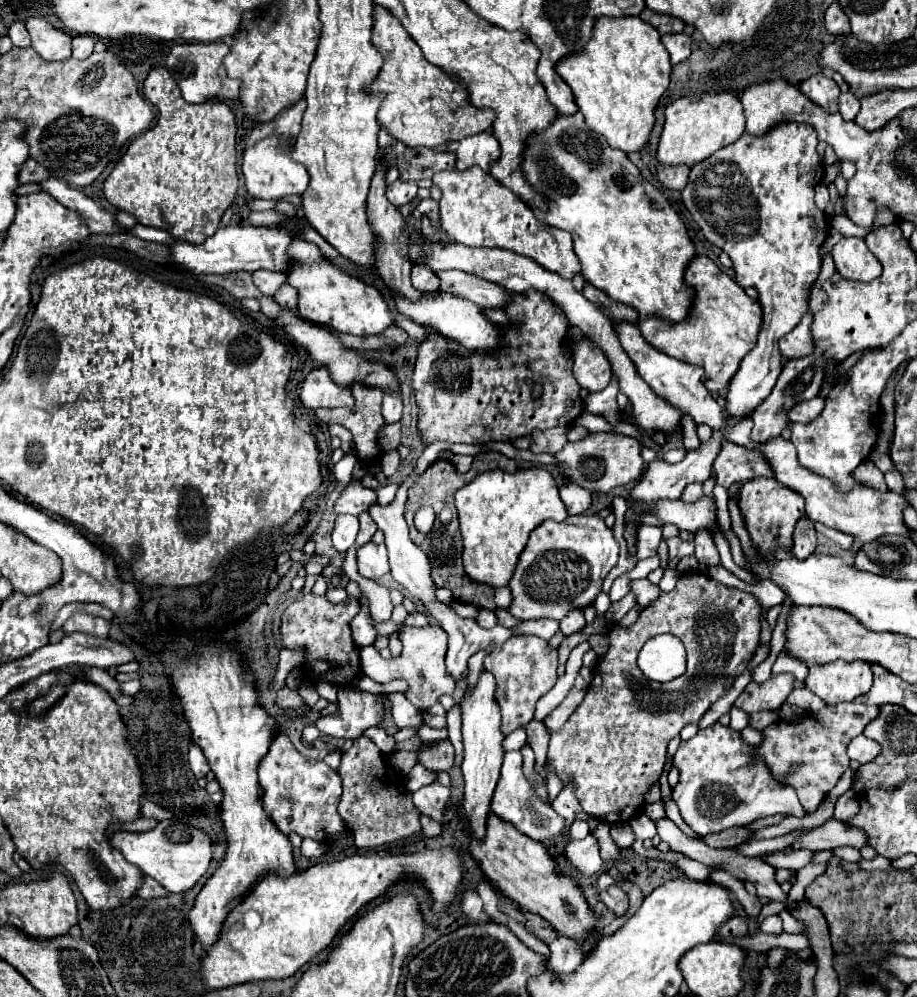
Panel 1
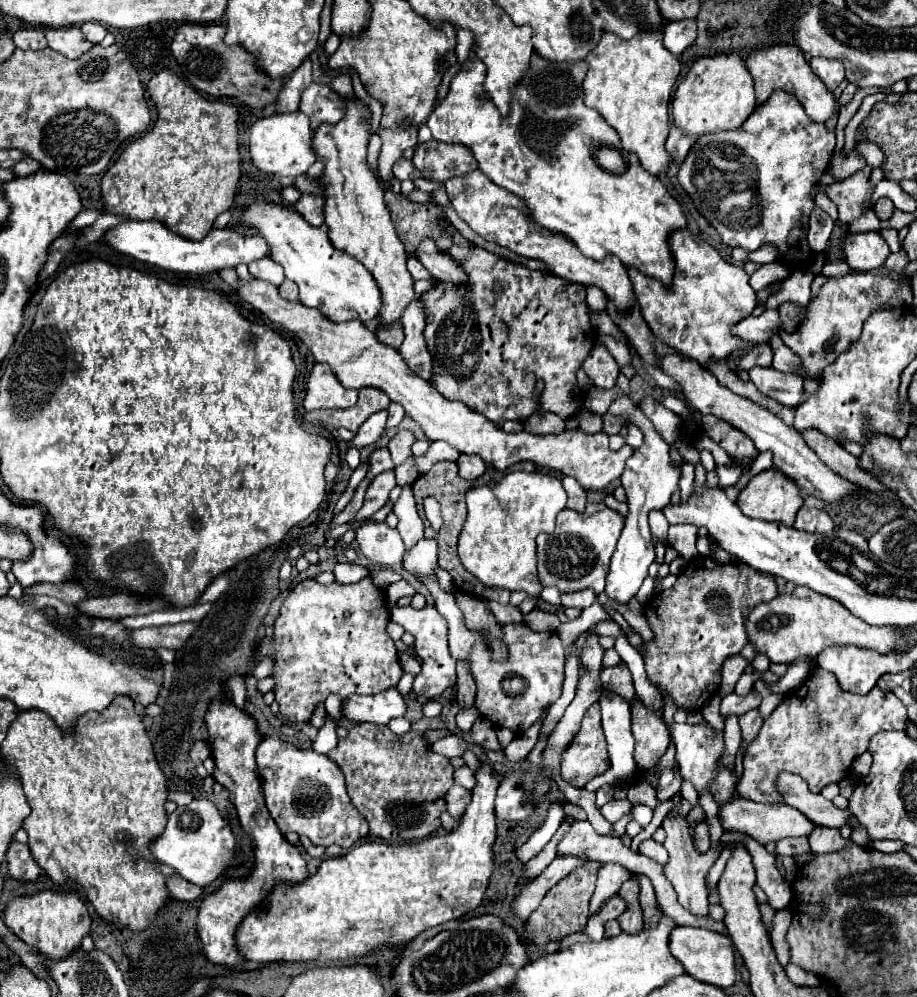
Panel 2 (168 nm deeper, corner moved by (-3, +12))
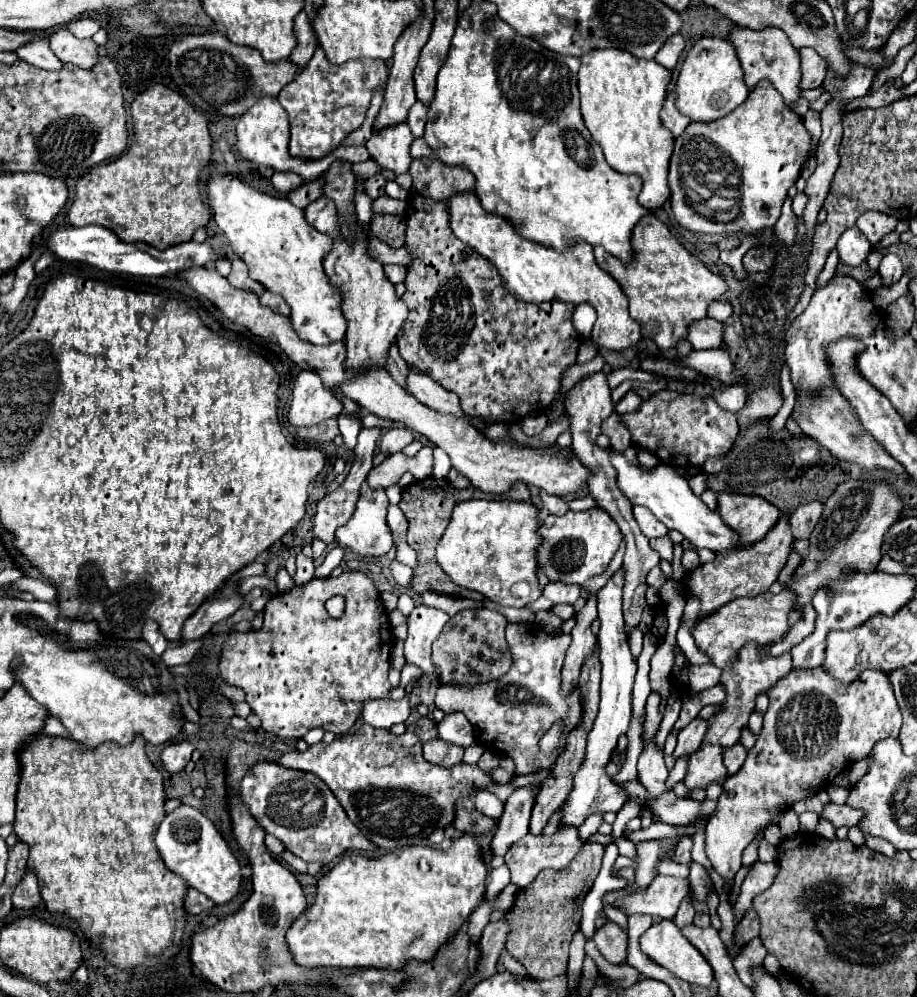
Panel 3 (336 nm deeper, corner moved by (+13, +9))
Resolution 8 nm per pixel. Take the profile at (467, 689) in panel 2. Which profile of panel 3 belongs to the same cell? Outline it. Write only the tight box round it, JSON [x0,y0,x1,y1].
[438,713,476,747]

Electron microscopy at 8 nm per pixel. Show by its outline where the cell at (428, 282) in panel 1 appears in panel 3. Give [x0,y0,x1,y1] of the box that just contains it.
[384,265,406,283]

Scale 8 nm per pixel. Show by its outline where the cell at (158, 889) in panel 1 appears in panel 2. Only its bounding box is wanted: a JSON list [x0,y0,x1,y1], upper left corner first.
[168,876,202,902]

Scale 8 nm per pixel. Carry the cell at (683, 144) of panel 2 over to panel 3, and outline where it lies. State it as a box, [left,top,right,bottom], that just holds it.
[660,93,690,137]

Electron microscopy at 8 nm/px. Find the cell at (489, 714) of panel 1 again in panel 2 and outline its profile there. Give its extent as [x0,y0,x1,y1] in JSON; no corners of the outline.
[236,762,498,964]

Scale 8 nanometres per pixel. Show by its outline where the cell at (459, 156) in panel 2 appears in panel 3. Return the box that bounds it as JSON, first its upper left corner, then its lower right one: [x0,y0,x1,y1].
[408,157,474,201]

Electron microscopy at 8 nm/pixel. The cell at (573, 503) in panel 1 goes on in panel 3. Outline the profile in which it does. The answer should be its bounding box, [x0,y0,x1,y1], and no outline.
[540,491,568,515]

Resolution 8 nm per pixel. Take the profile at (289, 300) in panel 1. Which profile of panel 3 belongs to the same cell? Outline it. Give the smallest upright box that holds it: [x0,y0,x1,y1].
[260,291,290,315]

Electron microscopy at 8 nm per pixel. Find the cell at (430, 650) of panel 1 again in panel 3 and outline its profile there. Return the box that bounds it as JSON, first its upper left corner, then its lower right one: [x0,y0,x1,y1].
[404,605,450,679]

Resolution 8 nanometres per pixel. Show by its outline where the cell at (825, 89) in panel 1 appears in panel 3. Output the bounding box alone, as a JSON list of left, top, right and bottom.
[800,49,828,89]

